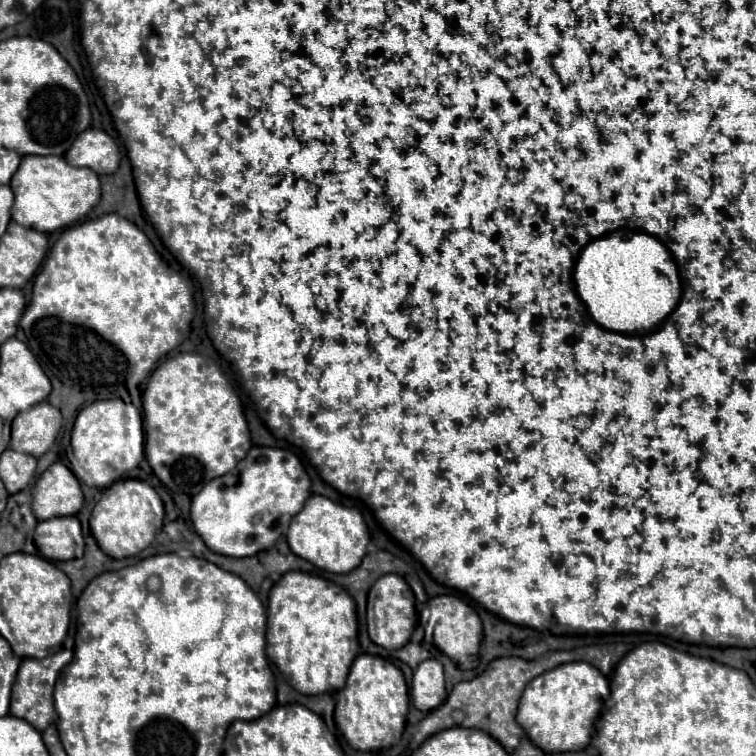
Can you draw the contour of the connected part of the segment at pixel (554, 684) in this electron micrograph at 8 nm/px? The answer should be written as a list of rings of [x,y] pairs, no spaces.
[[[585,661],[563,663],[535,677],[523,691],[517,711],[517,723],[529,739],[545,753],[583,751],[591,741],[593,721],[609,697],[609,683],[599,669]]]

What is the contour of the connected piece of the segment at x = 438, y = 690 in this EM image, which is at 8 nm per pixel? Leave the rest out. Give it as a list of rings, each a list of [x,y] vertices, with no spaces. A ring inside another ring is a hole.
[[[437,659],[423,661],[415,675],[413,675],[413,689],[411,689],[413,705],[419,711],[433,711],[445,699],[445,679],[443,679],[443,665]]]

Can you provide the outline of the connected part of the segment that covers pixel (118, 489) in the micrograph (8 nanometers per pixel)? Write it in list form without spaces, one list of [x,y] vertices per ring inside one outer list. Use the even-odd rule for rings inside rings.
[[[121,479],[117,483],[113,483],[111,487],[107,487],[103,491],[101,501],[95,505],[95,509],[91,513],[91,533],[97,539],[103,553],[107,553],[109,557],[115,557],[115,559],[125,559],[125,557],[137,555],[139,551],[143,551],[145,547],[151,545],[151,541],[155,539],[155,533],[163,525],[164,516],[163,502],[149,483],[139,481],[139,479]]]

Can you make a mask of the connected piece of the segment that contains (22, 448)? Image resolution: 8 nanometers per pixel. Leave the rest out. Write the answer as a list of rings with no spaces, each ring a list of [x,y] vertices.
[[[43,401],[13,419],[9,447],[19,453],[41,457],[53,445],[59,429],[61,411]]]

